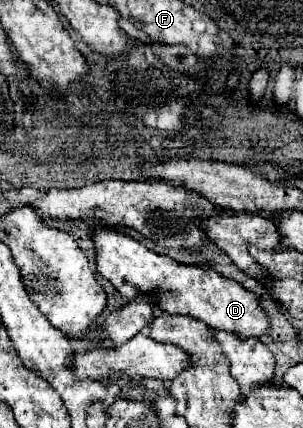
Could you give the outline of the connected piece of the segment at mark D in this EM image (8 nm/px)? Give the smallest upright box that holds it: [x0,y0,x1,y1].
[93,227,269,341]

